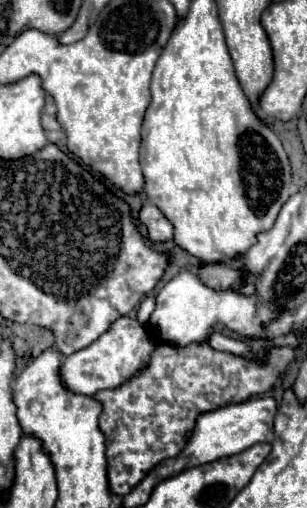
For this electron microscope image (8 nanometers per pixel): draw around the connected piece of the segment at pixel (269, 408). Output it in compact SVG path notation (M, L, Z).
M260 397L260 399L248 399L240 405L226 405L222 409L202 413L196 421L196 427L192 431L192 437L188 445L184 447L182 455L190 457L190 467L212 463L220 457L230 457L236 453L242 453L244 449L262 443L272 441L272 421L276 415L276 401L272 397Z

